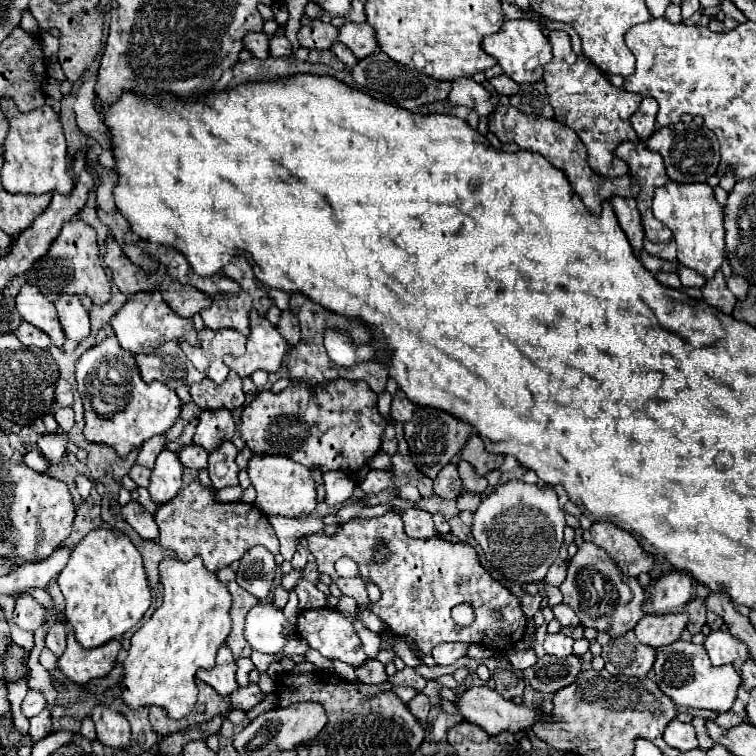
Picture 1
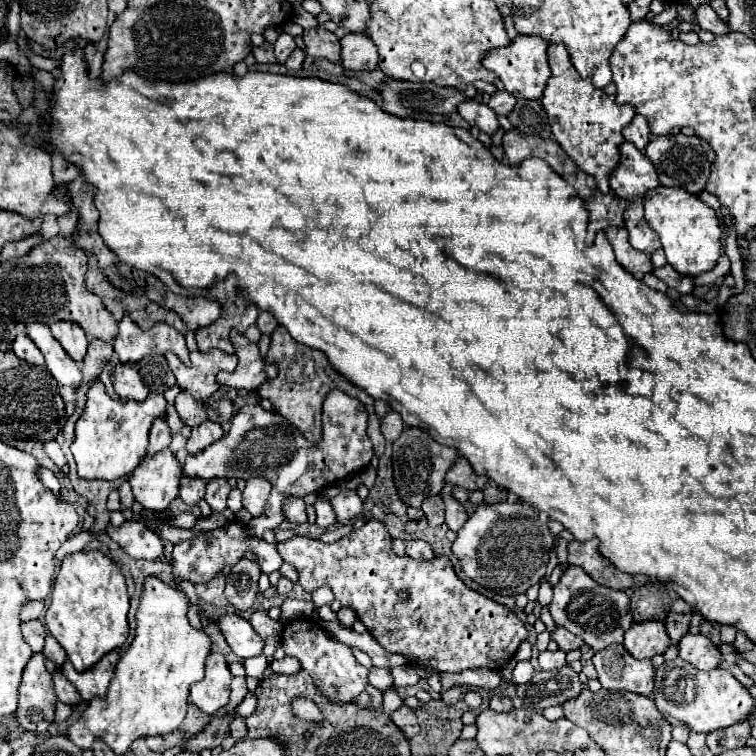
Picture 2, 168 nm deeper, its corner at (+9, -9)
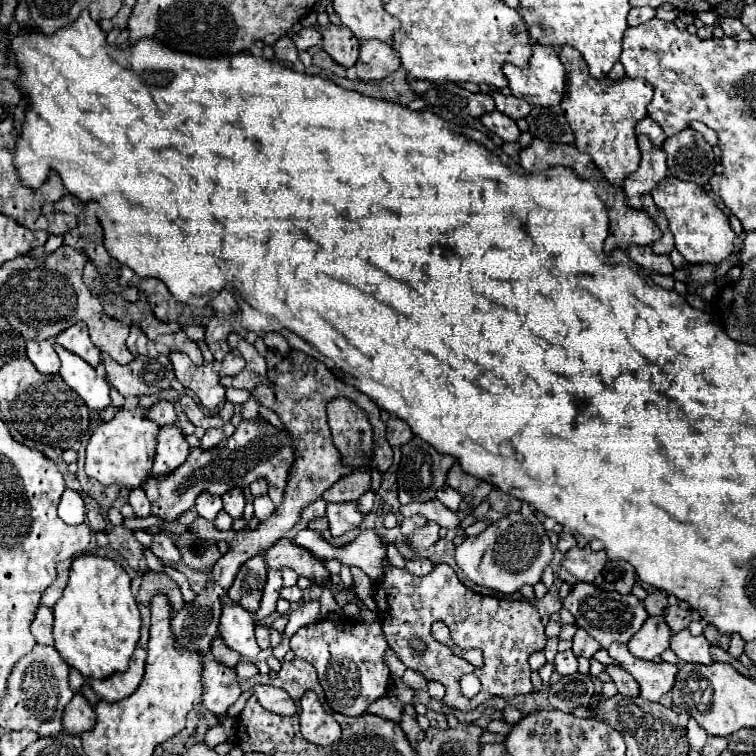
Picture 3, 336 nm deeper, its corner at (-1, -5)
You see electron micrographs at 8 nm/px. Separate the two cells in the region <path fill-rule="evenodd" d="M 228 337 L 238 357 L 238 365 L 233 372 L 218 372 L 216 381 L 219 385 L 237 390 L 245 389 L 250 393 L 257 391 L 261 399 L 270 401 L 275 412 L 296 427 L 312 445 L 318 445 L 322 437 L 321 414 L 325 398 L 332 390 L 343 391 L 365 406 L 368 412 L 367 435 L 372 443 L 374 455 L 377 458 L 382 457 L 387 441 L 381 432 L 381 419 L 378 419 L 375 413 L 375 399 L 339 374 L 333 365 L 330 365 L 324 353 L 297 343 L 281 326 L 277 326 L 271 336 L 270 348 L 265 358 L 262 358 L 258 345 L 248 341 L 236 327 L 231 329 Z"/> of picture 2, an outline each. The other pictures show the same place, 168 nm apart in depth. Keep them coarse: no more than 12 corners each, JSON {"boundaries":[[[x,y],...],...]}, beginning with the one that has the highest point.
{"boundaries":[[[284,327],[265,360],[277,377],[257,389],[310,444],[322,437],[325,398],[339,390],[368,412],[374,455],[387,441],[371,394]],[[236,327],[228,337],[238,357],[233,372],[218,372],[219,385],[253,393],[277,377],[257,344]]]}

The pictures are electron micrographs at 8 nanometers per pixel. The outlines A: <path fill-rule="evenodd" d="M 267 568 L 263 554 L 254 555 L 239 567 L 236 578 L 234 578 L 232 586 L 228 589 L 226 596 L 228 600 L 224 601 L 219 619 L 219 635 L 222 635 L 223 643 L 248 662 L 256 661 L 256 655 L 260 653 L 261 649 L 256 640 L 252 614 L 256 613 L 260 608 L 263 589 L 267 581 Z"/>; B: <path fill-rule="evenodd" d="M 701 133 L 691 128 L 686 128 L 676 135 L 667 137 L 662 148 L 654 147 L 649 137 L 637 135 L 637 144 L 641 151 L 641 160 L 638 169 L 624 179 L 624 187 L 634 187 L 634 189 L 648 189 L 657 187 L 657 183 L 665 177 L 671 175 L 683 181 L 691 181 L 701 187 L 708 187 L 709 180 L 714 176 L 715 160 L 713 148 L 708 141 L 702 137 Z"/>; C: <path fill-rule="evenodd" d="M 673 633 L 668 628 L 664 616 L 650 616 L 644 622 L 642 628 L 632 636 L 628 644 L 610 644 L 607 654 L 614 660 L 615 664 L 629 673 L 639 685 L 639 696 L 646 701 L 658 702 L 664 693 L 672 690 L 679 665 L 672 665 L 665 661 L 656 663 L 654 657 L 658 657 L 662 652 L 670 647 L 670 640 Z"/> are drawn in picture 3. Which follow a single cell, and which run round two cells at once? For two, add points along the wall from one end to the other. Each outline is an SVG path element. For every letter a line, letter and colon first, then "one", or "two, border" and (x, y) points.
A: two, border (227, 600), (241, 605), (251, 614)
B: two, border (662, 148), (666, 155), (666, 165), (670, 174)
C: two, border (627, 644), (627, 648), (639, 658), (652, 660)

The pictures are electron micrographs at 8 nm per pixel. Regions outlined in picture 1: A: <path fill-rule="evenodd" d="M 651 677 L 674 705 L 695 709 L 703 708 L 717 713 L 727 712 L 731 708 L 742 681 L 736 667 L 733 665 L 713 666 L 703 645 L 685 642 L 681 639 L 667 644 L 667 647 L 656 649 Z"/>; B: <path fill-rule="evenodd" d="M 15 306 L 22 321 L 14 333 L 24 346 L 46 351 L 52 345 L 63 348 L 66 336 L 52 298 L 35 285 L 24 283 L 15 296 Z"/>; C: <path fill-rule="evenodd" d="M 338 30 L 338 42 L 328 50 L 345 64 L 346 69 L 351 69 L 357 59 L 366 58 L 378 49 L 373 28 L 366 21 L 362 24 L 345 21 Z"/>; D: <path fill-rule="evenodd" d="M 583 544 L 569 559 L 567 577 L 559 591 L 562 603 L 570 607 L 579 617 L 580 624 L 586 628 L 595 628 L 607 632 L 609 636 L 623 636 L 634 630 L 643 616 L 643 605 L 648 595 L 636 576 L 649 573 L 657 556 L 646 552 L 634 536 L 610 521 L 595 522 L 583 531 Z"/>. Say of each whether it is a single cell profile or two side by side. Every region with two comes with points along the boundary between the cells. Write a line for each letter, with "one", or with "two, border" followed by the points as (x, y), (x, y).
A: one
B: two, border (22, 321), (25, 320), (38, 327), (52, 344)
C: two, border (338, 41), (348, 49), (357, 58)
D: two, border (585, 541), (601, 547), (626, 575), (635, 577)

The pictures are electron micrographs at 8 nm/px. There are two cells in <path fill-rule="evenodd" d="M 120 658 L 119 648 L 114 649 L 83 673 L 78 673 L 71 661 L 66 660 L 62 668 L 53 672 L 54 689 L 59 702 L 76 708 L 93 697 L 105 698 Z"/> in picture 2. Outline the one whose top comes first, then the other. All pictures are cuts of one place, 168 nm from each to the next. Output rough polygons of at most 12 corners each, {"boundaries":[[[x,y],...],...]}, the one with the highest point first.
{"boundaries":[[[119,648],[78,673],[70,660],[61,668],[85,703],[105,698],[120,662]],[[61,668],[53,672],[56,696],[62,704],[76,708],[85,703]]]}

